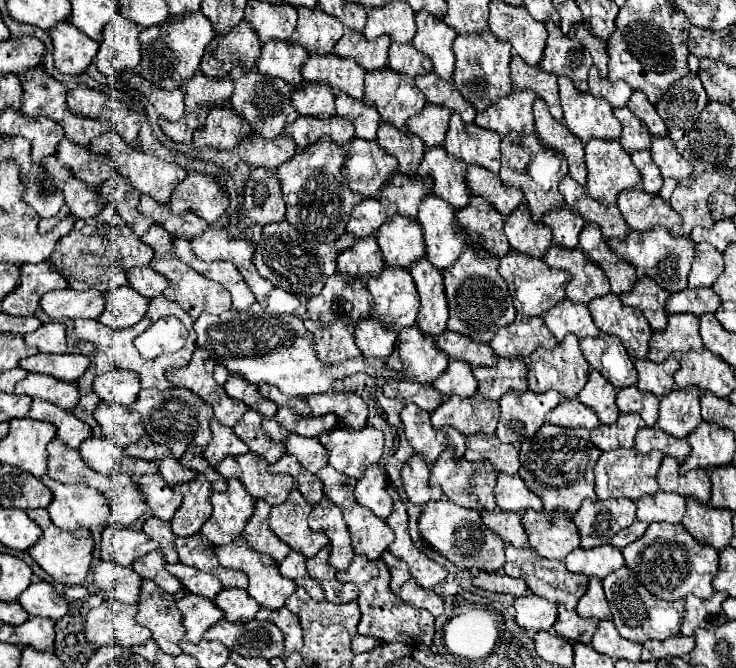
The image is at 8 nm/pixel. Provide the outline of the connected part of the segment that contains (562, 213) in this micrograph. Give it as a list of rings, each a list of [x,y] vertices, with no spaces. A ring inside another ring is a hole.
[[[562,206],[560,210],[548,214],[548,218],[544,218],[544,224],[552,230],[554,244],[574,250],[578,246],[578,236],[586,222],[582,218],[576,218],[576,214],[568,210],[568,206]]]

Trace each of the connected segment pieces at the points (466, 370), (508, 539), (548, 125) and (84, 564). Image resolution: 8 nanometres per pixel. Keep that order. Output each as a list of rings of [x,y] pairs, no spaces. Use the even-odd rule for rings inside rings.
[[[450,360],[446,372],[436,382],[432,382],[432,388],[438,390],[444,398],[450,396],[470,398],[476,394],[476,380],[472,376],[472,368],[466,362]]]
[[[500,510],[496,512],[482,512],[482,522],[488,524],[488,528],[502,538],[506,544],[512,544],[516,548],[524,548],[528,538],[524,538],[522,528],[522,514],[504,514]]]
[[[540,98],[536,100],[534,106],[534,124],[536,124],[536,136],[542,140],[542,144],[566,156],[570,178],[574,178],[580,186],[586,186],[584,144],[562,122],[550,118],[548,106]]]
[[[36,508],[36,510],[28,510],[26,512],[40,528],[42,528],[42,536],[40,540],[28,550],[28,554],[34,558],[34,562],[46,572],[50,574],[58,584],[64,586],[78,586],[84,584],[88,572],[90,572],[90,564],[92,564],[92,552],[94,552],[94,540],[90,536],[90,530],[74,530],[74,532],[62,532],[56,530],[56,526],[52,526],[52,520],[48,516],[46,508]]]

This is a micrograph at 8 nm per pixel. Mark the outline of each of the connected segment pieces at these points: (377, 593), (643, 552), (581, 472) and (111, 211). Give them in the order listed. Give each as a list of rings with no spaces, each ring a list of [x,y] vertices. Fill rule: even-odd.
[[[354,556],[348,570],[338,572],[336,578],[340,582],[354,582],[358,586],[358,606],[362,612],[358,634],[376,636],[384,642],[404,642],[412,648],[416,646],[430,646],[434,636],[434,616],[428,610],[412,608],[406,602],[402,602],[392,590],[390,590],[390,574],[382,560],[372,560]]]
[[[654,522],[648,526],[646,534],[636,542],[628,544],[622,550],[626,558],[626,568],[638,578],[638,582],[656,598],[660,600],[684,600],[688,594],[698,598],[712,596],[712,578],[718,570],[718,552],[702,548],[682,524],[664,524]]]
[[[544,424],[534,438],[524,440],[518,454],[520,478],[528,490],[542,500],[544,514],[554,516],[556,510],[562,510],[564,514],[574,516],[584,500],[598,500],[594,492],[594,466],[600,450],[592,446],[588,430],[564,430],[560,426]]]
[[[104,206],[94,218],[74,222],[74,228],[58,240],[50,262],[68,280],[72,290],[96,290],[104,294],[128,284],[126,272],[134,266],[148,266],[152,256],[152,248],[144,246],[144,242],[128,230],[126,222],[116,214],[116,208]]]

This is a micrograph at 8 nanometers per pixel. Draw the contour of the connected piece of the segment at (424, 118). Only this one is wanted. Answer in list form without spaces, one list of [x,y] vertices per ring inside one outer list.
[[[424,106],[424,110],[416,114],[416,118],[408,120],[408,134],[422,138],[428,148],[442,146],[450,116],[452,112],[444,110],[442,106]]]

